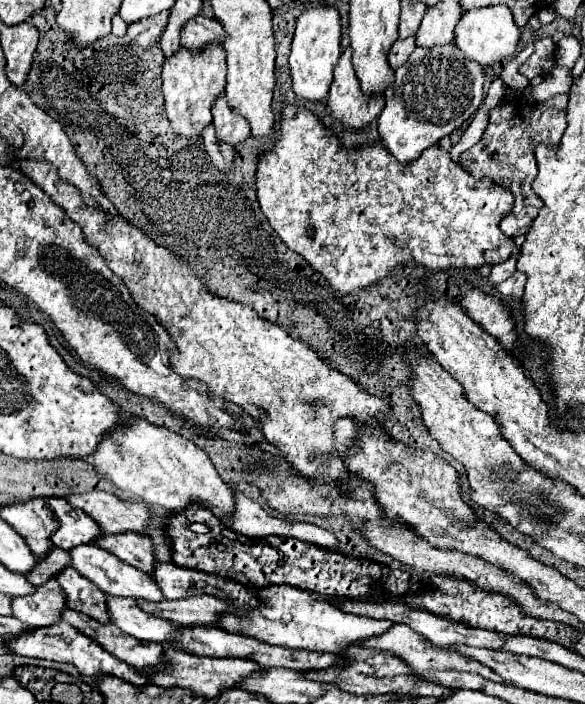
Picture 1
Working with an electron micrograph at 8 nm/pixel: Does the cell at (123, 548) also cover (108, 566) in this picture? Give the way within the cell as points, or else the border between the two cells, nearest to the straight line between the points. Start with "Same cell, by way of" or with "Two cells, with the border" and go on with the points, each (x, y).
Two cells, with the border (95, 544), (108, 551), (108, 553), (112, 553), (120, 561), (124, 561), (125, 564), (141, 571)

